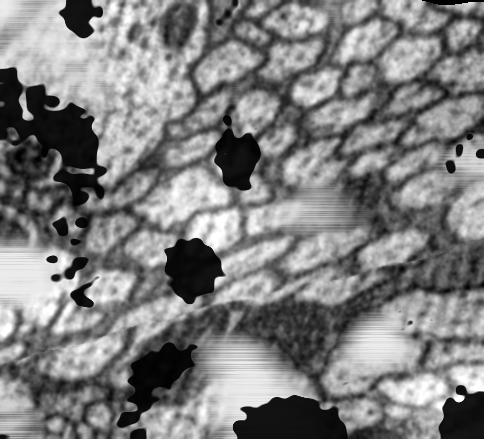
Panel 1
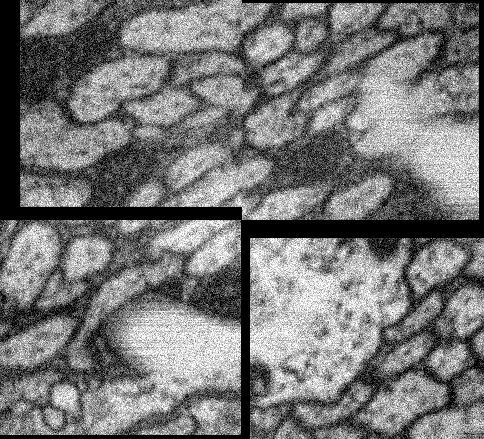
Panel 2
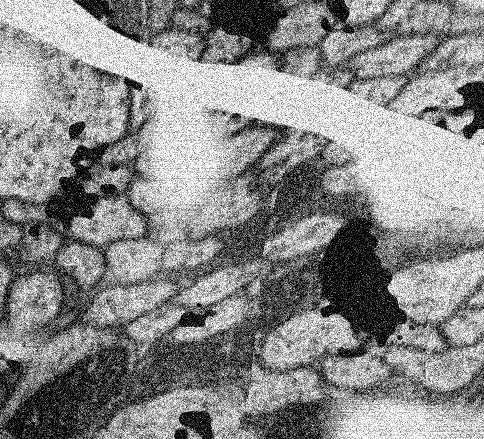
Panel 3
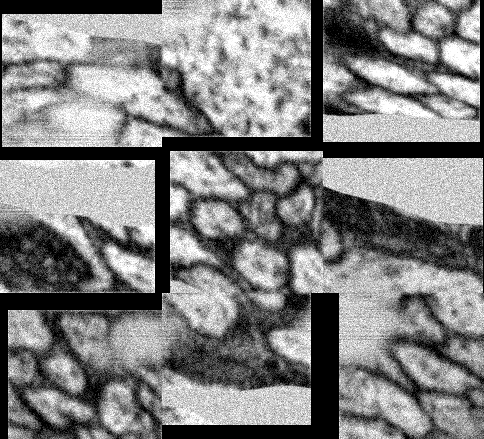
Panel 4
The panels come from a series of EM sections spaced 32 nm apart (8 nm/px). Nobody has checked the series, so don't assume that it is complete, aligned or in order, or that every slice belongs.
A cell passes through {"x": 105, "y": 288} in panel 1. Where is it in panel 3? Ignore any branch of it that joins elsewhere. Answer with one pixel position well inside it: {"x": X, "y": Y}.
{"x": 32, "y": 302}

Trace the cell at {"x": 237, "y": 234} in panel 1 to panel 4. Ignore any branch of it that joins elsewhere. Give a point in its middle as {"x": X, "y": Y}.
{"x": 475, "y": 62}

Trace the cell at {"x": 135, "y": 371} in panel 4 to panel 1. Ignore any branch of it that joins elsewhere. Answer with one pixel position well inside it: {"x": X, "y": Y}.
{"x": 228, "y": 64}

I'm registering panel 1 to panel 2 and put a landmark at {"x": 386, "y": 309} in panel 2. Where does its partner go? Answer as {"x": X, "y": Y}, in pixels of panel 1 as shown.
{"x": 169, "y": 106}

